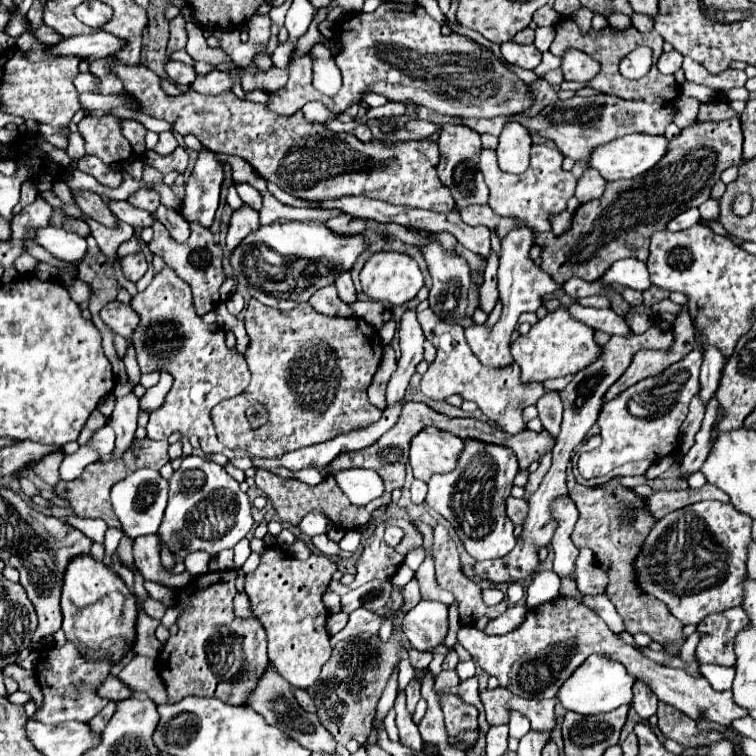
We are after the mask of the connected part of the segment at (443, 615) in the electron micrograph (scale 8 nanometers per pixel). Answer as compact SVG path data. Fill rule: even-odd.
M421 600L403 618L403 632L413 648L435 650L449 632L449 610L443 602Z

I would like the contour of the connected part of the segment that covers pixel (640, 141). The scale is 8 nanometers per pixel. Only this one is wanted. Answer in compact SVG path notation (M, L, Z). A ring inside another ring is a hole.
M629 134L603 144L591 154L591 168L597 168L607 180L635 178L653 168L669 148L665 136Z

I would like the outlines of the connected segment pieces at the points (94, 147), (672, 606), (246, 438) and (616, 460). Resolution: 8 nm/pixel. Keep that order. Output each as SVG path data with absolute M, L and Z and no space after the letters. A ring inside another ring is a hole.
M115 114L83 118L79 122L79 132L85 138L87 154L93 154L107 164L125 162L129 156L133 156L133 148L121 132L121 122L123 120Z
M705 500L667 514L647 536L641 554L637 556L637 580L643 592L659 598L667 604L671 614L683 624L699 624L705 616L721 612L741 604L743 590L741 580L745 578L747 544L751 542L751 516L739 512L733 504Z
M251 298L245 310L245 330L251 340L245 352L251 370L251 382L239 396L223 400L211 410L219 442L227 448L245 450L255 458L281 458L291 450L331 440L337 434L369 426L381 418L381 410L371 406L367 400L367 386L371 384L373 374L381 362L383 344L377 330L371 328L371 324L365 324L365 320L355 316L323 316L315 312L309 302L297 304L289 312L281 312L267 308L265 304L259 304L259 300ZM255 402L263 402L269 408L269 422L259 430L251 430L245 418L245 410Z
M699 348L691 350L683 360L667 366L659 376L649 376L639 384L627 388L617 398L607 402L597 418L601 426L603 444L597 450L583 452L579 456L579 474L583 478L605 476L613 468L633 460L655 460L671 454L679 442L679 428L689 412L691 398L699 392L699 368L703 354ZM659 386L671 386L671 390L653 390Z

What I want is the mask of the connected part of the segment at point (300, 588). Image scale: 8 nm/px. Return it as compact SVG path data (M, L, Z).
M281 546L265 548L257 570L245 576L245 594L267 632L269 662L293 688L305 690L319 678L321 666L331 656L329 632L325 628L329 614L321 598L337 564L323 554L311 554L307 560L297 560L285 554L287 552Z

